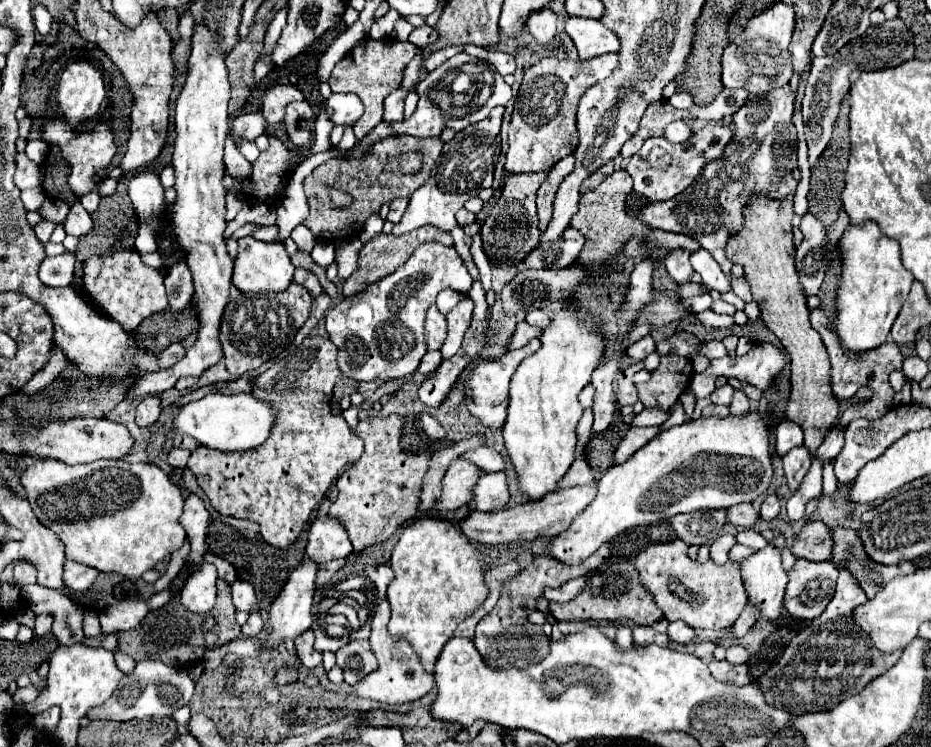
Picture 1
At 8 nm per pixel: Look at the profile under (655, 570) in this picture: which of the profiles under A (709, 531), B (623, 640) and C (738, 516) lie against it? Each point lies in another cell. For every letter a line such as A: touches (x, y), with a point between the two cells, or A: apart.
A: touches (683, 540)
B: apart
C: apart

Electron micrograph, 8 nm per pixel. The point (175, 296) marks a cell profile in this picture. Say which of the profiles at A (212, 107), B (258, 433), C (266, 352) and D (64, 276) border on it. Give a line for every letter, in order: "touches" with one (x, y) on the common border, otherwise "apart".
A: touches (192, 278)
B: apart
C: apart
D: apart

